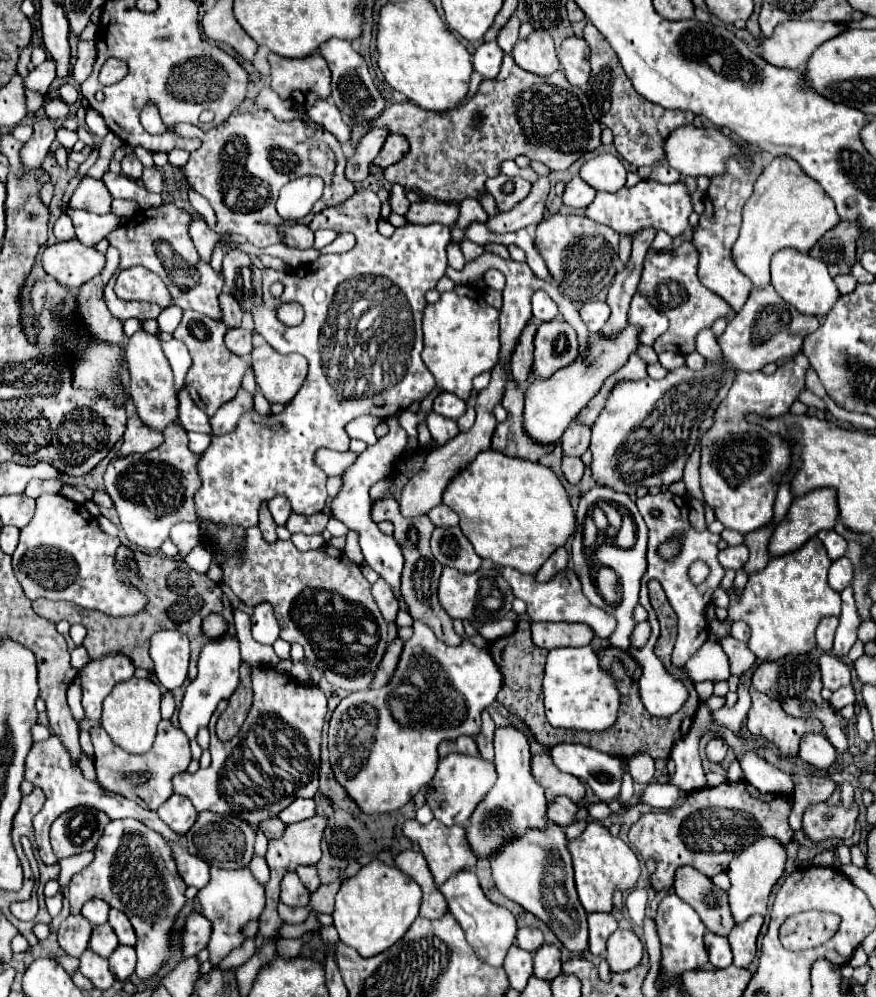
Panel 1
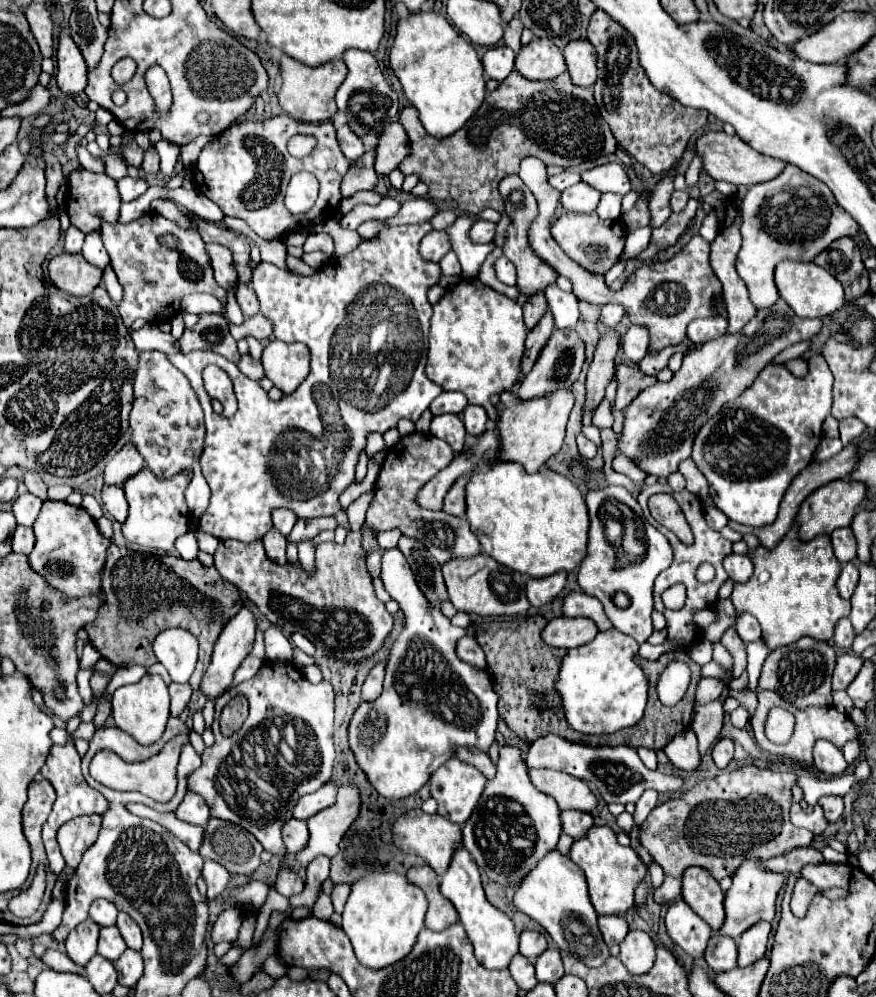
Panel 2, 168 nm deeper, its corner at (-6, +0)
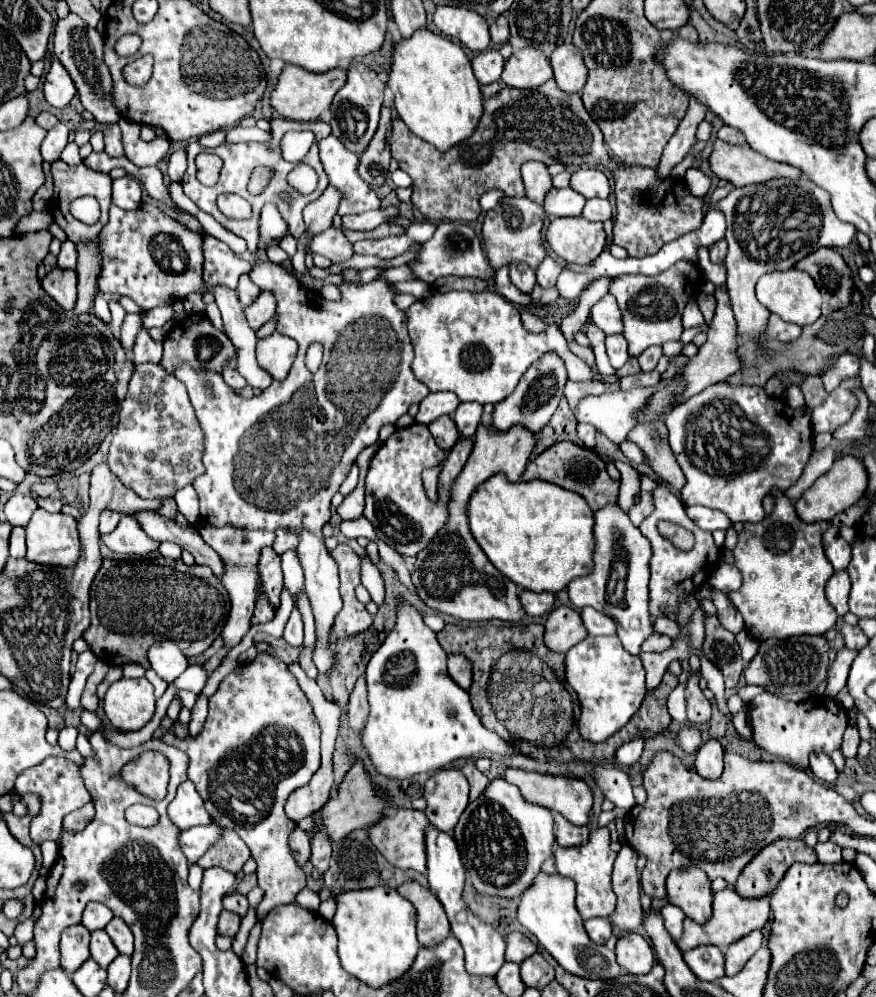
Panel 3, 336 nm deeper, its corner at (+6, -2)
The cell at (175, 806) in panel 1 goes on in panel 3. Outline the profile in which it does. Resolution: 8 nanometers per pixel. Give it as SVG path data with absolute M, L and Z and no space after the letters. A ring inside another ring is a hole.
M184 781L178 787L178 793L176 793L174 801L170 803L168 815L178 829L190 829L196 825L212 823L210 813L204 809L204 801L200 799L200 795L196 793L196 789L190 781Z

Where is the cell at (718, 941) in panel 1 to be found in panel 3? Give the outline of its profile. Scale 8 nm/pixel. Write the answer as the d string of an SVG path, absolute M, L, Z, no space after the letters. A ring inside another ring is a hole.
M700 945L686 951L684 961L702 981L718 981L724 977L724 953L714 945Z

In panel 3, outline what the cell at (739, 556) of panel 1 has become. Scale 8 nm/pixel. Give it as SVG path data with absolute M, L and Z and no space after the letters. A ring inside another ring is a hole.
M718 563L716 569L714 569L712 575L710 575L710 583L712 583L716 589L720 589L720 591L730 593L730 591L740 589L740 585L742 585L742 575L740 575L740 571L738 571L734 565Z

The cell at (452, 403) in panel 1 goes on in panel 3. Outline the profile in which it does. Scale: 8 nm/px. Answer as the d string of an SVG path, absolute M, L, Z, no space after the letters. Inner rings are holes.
M438 391L438 393L430 393L422 403L420 403L420 411L416 415L416 423L432 423L442 415L452 415L458 407L458 397L454 393L448 391Z

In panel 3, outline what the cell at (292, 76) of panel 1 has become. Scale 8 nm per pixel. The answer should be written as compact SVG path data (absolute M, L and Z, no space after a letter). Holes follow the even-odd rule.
M286 65L284 73L278 77L278 83L272 91L272 107L286 119L292 121L316 121L322 111L326 111L340 87L344 87L346 81L346 69L332 69L324 75L310 73L306 69L300 69L296 65Z

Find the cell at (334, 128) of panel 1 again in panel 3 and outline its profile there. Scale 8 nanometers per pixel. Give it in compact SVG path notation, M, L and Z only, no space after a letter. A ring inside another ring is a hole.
M334 135L322 139L318 147L320 147L320 159L330 179L330 185L344 195L338 209L340 217L350 213L366 213L380 207L380 199L376 191L370 189L356 173L356 167L358 167L356 153L348 151Z

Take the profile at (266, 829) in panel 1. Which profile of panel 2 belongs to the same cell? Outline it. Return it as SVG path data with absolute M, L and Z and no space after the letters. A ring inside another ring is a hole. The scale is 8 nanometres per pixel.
M288 819L288 821L284 823L282 837L284 837L284 845L286 845L288 853L298 853L298 851L306 845L306 841L308 841L308 827L306 827L306 821Z

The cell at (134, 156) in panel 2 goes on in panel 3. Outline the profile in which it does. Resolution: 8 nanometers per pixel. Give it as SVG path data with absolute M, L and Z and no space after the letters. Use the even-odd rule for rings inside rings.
M114 123L114 125L104 127L102 133L104 133L104 151L110 157L124 155L124 147L122 147L122 141L120 141L120 127Z

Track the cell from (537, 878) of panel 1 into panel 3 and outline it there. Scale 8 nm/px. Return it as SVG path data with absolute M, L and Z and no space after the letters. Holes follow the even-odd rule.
M540 873L534 879L534 885L526 889L520 897L518 921L536 935L538 943L572 975L580 975L584 979L614 979L622 975L624 969L618 965L614 951L608 951L604 945L592 943L592 939L584 931L584 923L574 905L574 883L572 879L560 875L544 875Z

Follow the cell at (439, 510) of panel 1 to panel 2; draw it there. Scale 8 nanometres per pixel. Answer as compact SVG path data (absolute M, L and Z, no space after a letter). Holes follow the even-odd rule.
M468 475L456 479L456 483L452 485L452 489L446 493L446 497L444 497L444 507L442 507L444 513L452 513L452 515L456 515L456 517L464 517L464 513L466 513L464 485L466 485L468 479L470 479Z

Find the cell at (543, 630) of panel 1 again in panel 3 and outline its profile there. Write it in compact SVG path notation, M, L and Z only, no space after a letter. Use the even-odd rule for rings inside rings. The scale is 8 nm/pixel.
M556 607L546 621L544 643L550 651L566 653L570 647L580 643L588 635L580 613L572 607Z

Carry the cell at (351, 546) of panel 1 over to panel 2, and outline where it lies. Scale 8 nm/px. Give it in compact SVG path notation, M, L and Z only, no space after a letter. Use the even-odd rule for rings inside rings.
M412 433L402 437L394 447L388 449L388 455L384 459L384 465L380 469L378 481L376 481L376 495L368 507L366 521L362 525L362 545L366 553L372 553L378 549L378 533L386 529L398 527L404 535L416 537L422 541L432 557L438 563L446 563L450 559L470 559L480 553L478 537L470 531L470 525L464 517L454 517L442 511L428 511L414 503L414 497L418 489L434 477L442 467L446 467L454 459L452 447L448 447L442 439L430 435L430 433Z

